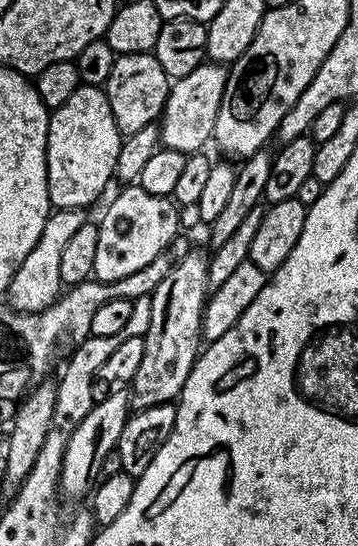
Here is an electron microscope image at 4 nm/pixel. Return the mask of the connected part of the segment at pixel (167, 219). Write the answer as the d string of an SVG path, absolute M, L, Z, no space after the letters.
M130 183L122 187L118 198L107 207L102 221L97 222L100 239L96 246L94 277L99 281L119 281L140 271L140 267L148 267L148 263L152 263L152 259L156 259L156 255L166 252L174 238L179 236L178 210L179 206L175 205L170 197L148 195L148 191L144 191L137 183Z

